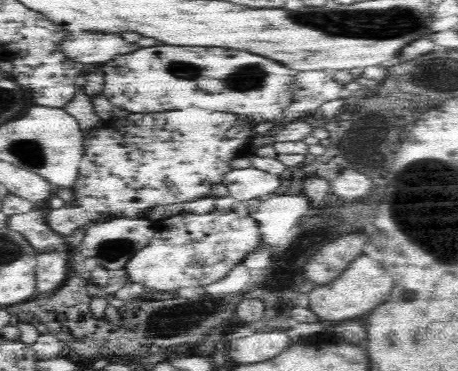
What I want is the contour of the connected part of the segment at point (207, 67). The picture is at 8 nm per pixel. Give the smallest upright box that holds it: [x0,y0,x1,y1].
[103,45,297,127]

